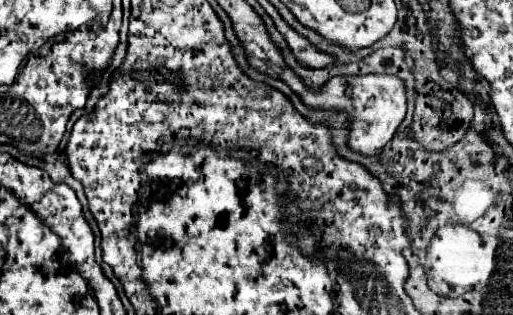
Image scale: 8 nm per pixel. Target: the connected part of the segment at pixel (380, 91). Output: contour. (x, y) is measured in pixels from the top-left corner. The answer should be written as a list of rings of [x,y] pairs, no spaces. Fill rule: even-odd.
[[[339,75],[329,79],[323,87],[311,89],[303,81],[287,81],[287,85],[301,95],[307,107],[323,107],[323,109],[339,109],[345,111],[353,125],[351,125],[351,139],[349,145],[363,153],[373,155],[383,149],[383,145],[395,135],[401,121],[405,119],[407,111],[407,95],[405,83],[397,75]]]

